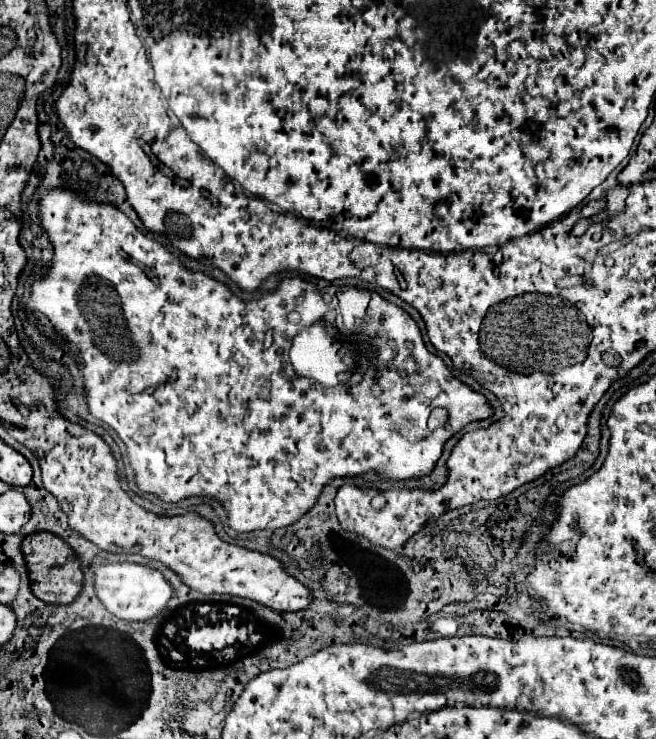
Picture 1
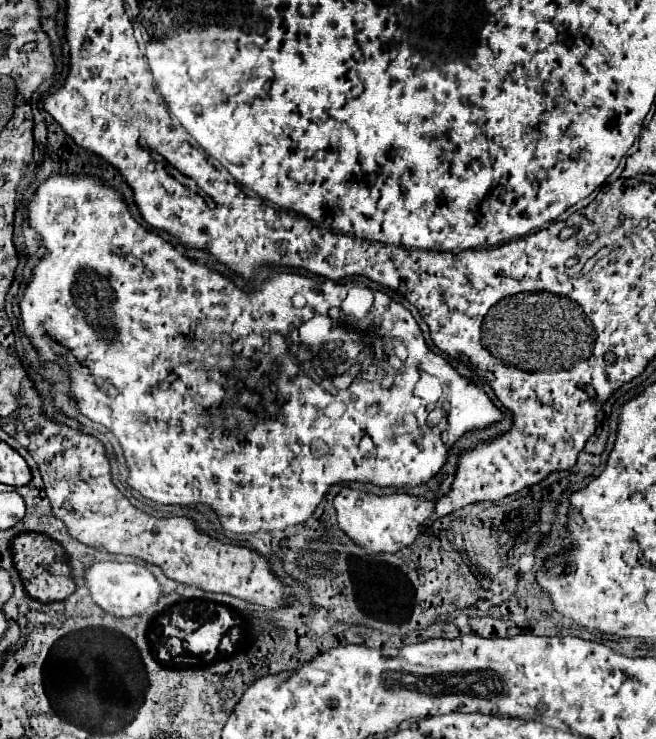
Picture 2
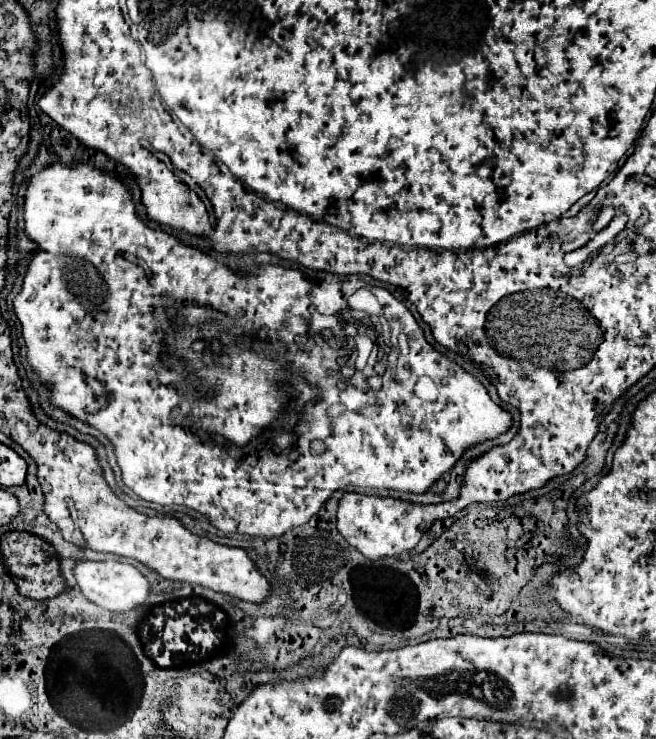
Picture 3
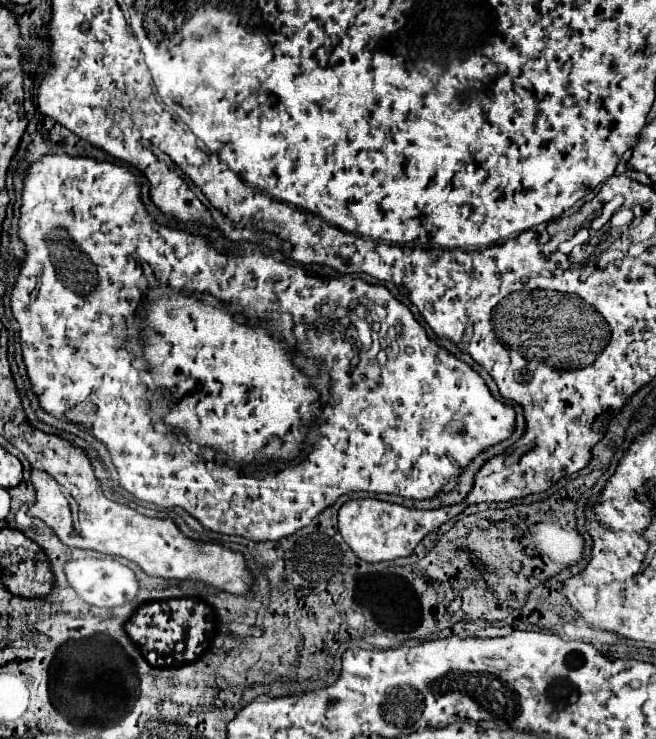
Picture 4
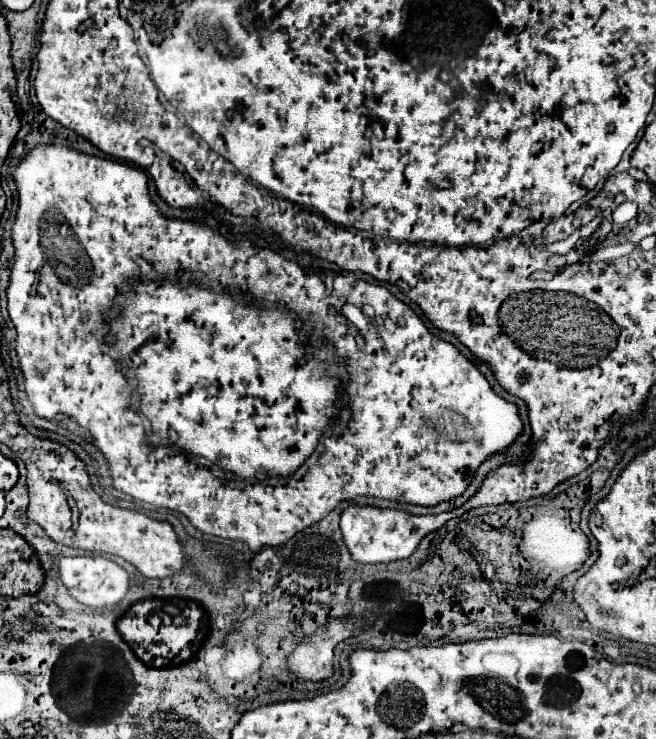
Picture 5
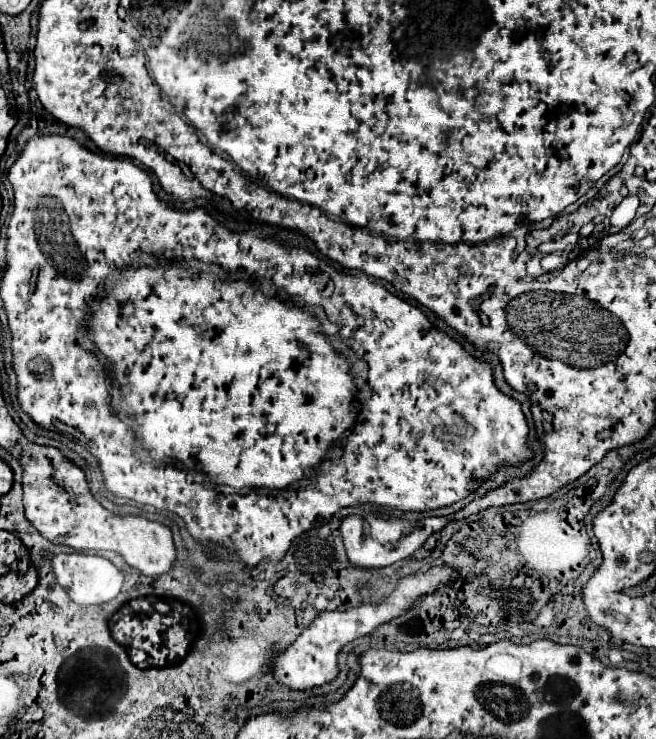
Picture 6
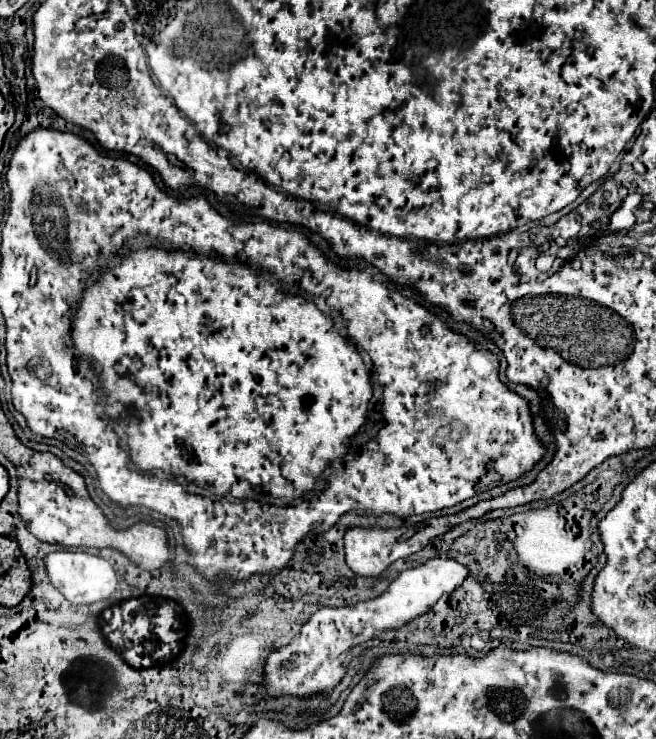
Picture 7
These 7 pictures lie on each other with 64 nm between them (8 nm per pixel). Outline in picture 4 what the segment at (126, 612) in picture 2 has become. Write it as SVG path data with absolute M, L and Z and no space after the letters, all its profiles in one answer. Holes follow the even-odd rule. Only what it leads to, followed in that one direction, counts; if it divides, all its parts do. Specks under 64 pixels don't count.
M112 558L72 560L72 562L68 562L66 576L68 576L70 586L74 586L74 590L80 594L80 598L84 602L100 606L100 608L118 608L122 604L128 604L140 592L140 584L136 580L136 574L128 566L124 566L124 564L120 564L118 560L112 560Z

